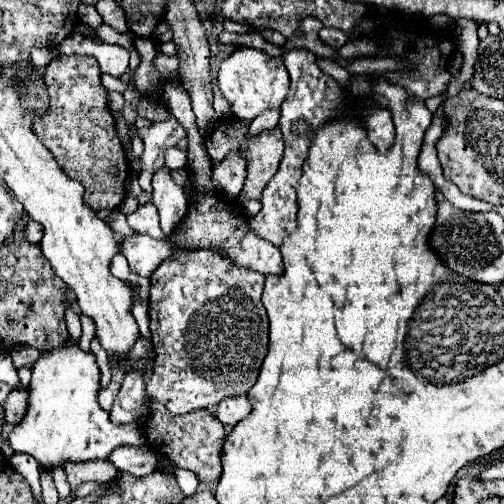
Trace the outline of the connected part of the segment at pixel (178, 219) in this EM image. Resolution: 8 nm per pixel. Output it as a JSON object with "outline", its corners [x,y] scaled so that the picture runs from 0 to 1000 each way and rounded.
{"outline":[[[317,333],[302,353],[302,405],[313,413],[317,452],[329,468],[341,468],[369,433],[373,405],[361,389],[361,369],[341,361],[333,333]]]}

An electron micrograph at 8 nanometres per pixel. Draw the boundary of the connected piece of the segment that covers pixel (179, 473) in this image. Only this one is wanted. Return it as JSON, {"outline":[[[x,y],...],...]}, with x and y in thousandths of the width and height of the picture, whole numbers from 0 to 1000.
{"outline":[[[345,933],[345,940],[349,940],[353,964],[365,976],[365,984],[389,980],[389,972],[393,972],[393,944],[385,937],[377,937],[377,933]]]}

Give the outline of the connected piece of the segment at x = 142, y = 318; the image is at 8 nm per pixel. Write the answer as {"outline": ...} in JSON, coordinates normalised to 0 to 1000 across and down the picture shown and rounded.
{"outline":[[[278,599],[266,603],[266,631],[270,631],[274,647],[278,647],[278,667],[286,667],[286,671],[298,675],[298,655],[294,655],[294,611],[290,611],[286,603],[278,603]]]}

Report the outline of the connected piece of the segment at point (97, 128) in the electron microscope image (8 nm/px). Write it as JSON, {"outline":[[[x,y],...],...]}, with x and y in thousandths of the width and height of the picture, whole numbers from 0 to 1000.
{"outline":[[[179,111],[107,115],[87,143],[99,210],[95,222],[63,250],[119,333],[167,369],[167,405],[187,417],[222,417],[250,393],[258,329],[242,278],[230,266],[230,242],[214,210],[214,183],[202,171],[198,151],[202,143]]]}

